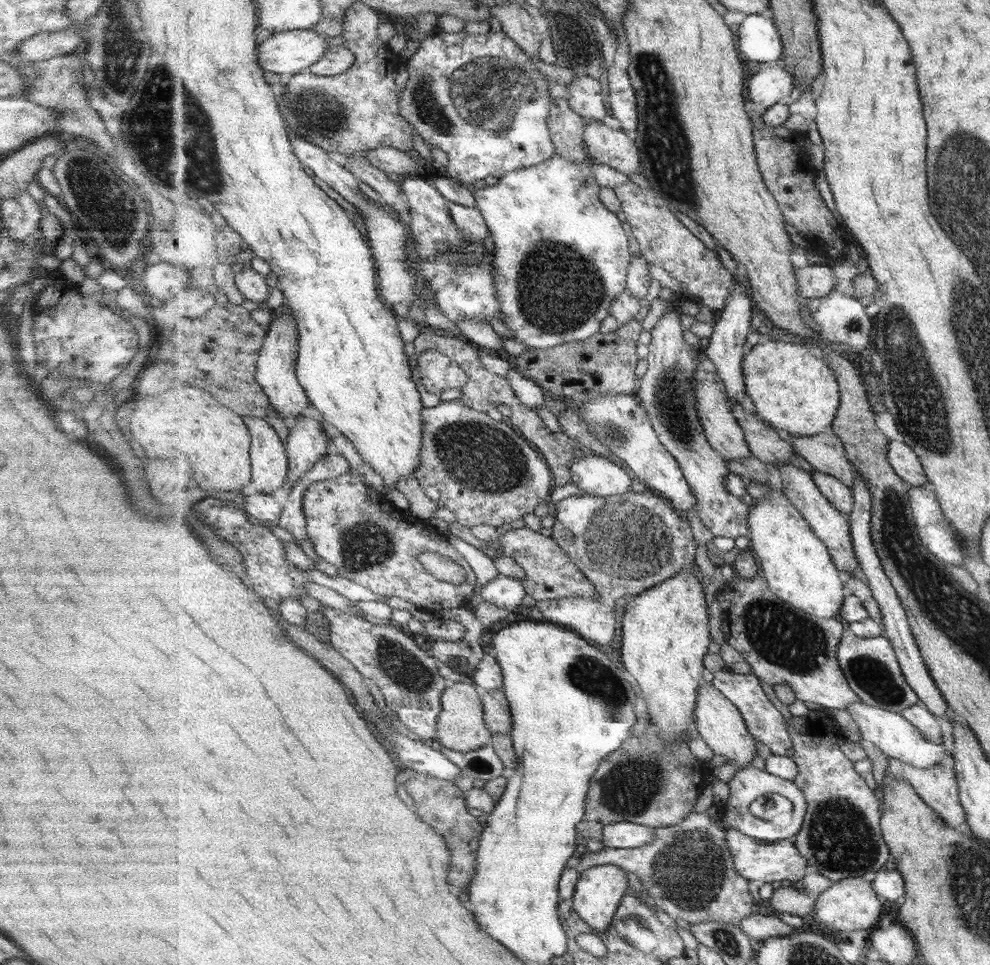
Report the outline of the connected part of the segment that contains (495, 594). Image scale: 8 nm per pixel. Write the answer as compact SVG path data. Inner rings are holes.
M499 574L495 580L485 585L480 592L484 601L511 612L522 604L527 593L524 582L503 574Z

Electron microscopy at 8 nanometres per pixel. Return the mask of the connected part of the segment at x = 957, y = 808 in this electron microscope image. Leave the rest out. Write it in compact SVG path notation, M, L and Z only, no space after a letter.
M889 757L888 759L889 762L885 771L886 781L889 778L893 780L899 777L907 779L915 787L919 796L922 796L922 799L931 808L934 808L935 812L938 812L941 819L951 828L957 828L960 824L967 823L968 816L961 801L958 774L951 762L944 762L931 768L917 768L893 757Z

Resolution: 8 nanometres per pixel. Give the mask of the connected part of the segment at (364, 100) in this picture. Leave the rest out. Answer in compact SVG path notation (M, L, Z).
M357 1L347 9L343 19L344 29L340 36L342 36L344 39L342 42L343 45L353 47L355 57L357 57L354 66L339 76L315 75L314 73L309 72L309 70L293 75L292 79L287 85L287 92L285 92L285 94L283 94L283 96L279 99L280 110L286 120L286 123L291 126L291 128L294 128L294 131L299 133L303 139L306 139L307 141L324 148L327 152L340 152L341 154L349 155L358 152L358 150L372 151L375 150L375 148L393 147L402 150L403 152L415 153L413 150L413 126L411 126L410 122L407 121L406 117L404 117L400 112L399 86L397 86L397 82L395 82L395 77L397 76L398 70L403 67L403 62L401 62L403 57L399 53L393 52L393 50L389 48L388 44L381 40L381 36L379 36L381 14L379 14L378 10L371 8L368 4Z

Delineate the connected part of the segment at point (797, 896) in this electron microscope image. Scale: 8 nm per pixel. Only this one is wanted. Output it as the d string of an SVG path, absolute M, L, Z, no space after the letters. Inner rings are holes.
M792 885L774 890L769 902L775 911L803 917L815 912L817 899L813 898L800 885Z

